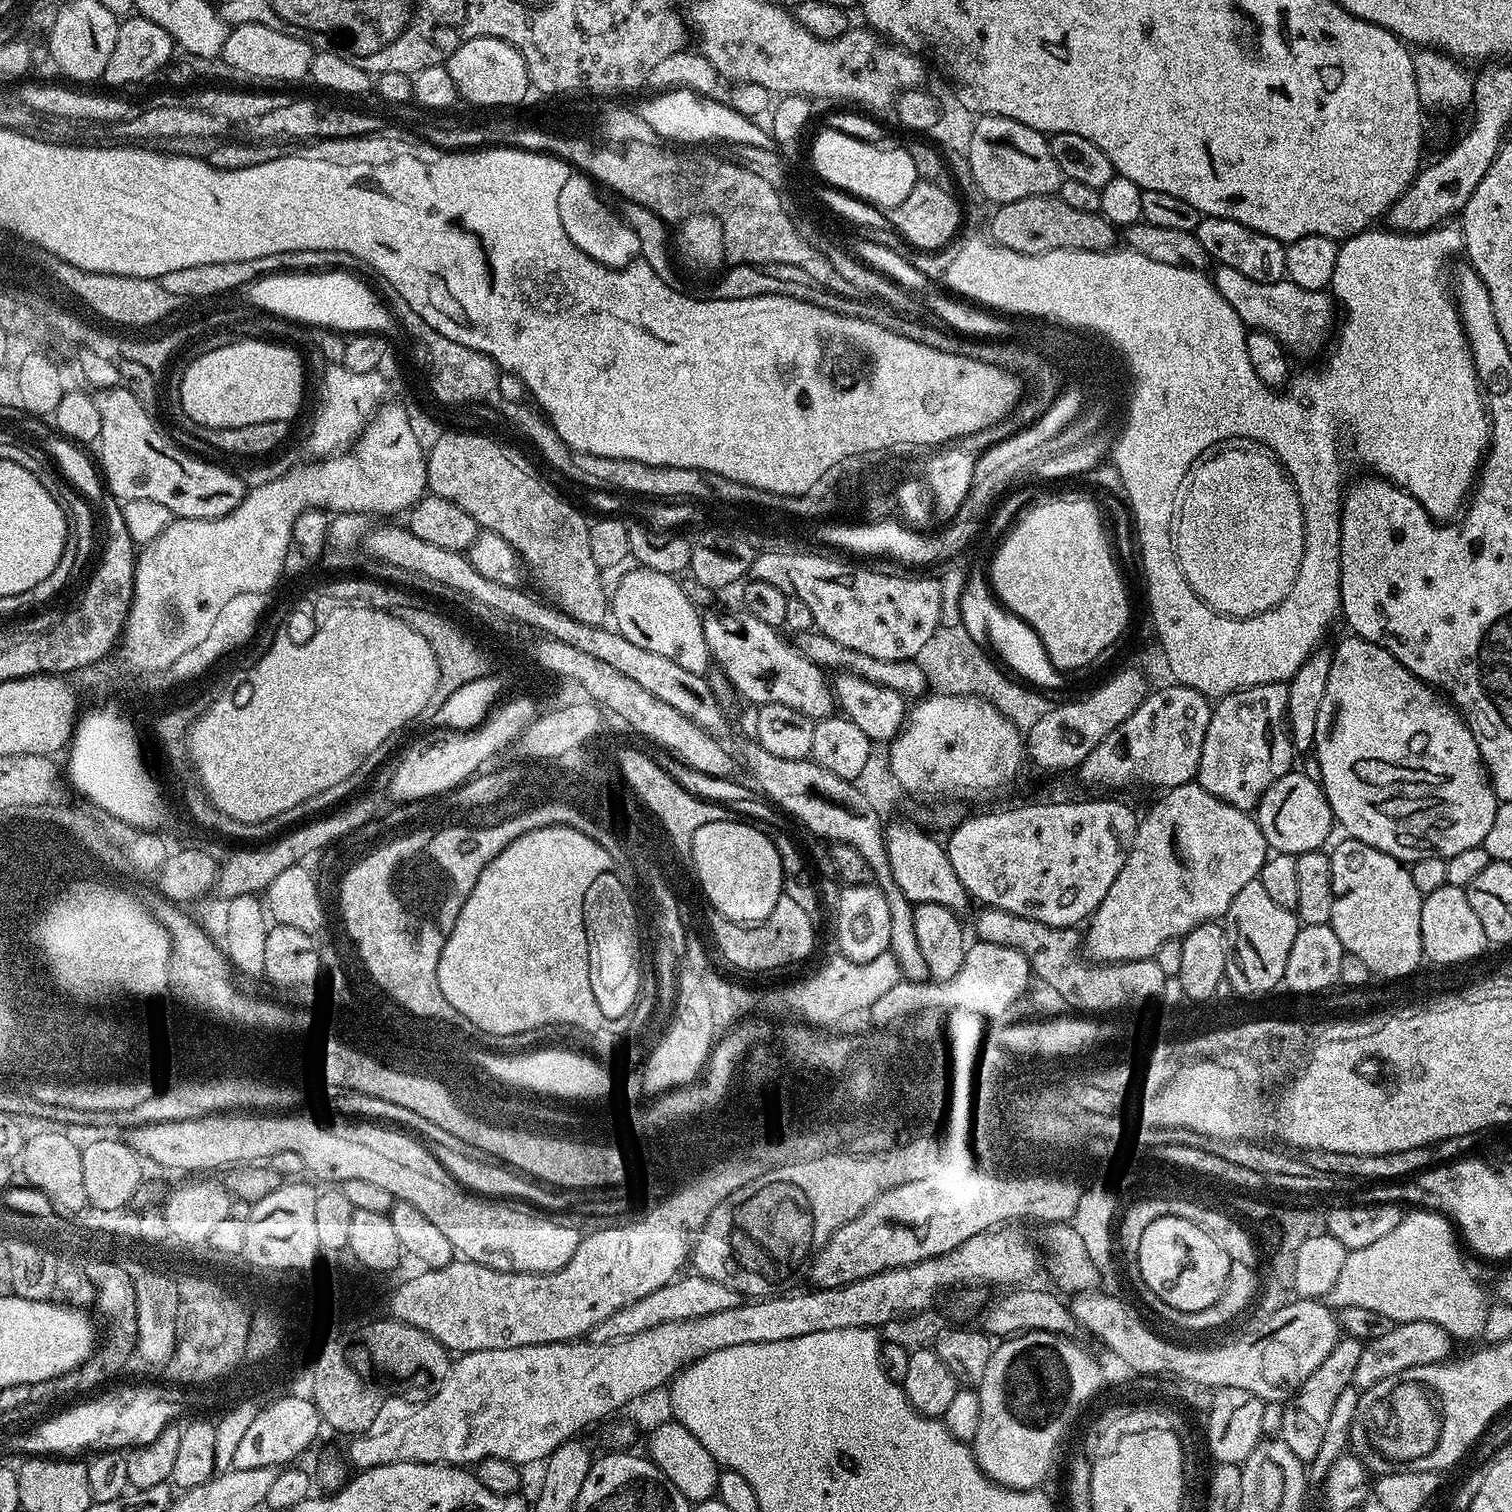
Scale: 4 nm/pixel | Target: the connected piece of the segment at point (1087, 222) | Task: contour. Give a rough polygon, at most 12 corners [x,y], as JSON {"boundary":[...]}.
{"boundary":[[1059,194],[995,209],[987,235],[1018,254],[1107,252],[1118,229]]}

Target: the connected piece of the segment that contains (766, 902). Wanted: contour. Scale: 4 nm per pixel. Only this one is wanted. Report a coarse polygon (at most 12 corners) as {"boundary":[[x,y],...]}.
{"boundary":[[735,818],[692,836],[707,903],[766,919],[786,877],[775,839]]}

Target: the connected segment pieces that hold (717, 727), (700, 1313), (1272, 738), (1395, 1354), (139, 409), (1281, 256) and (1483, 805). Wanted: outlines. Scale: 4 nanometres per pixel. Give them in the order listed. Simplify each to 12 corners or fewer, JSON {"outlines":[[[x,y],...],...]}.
{"outlines":[[[373,527],[375,561],[497,607],[645,687],[712,737],[728,718],[704,676],[578,623],[521,587],[491,581],[465,553]],[[689,1274],[591,1328],[587,1343],[632,1337],[744,1302]],[[1288,685],[1215,701],[1195,783],[1251,813],[1293,771]],[[1397,1323],[1364,1344],[1352,1384],[1363,1390],[1410,1366],[1447,1361],[1453,1333]],[[117,386],[94,396],[98,468],[117,500],[217,520],[244,501]],[[1206,216],[1207,259],[1254,282],[1285,279],[1285,241]],[[1334,648],[1313,742],[1335,823],[1408,866],[1498,801],[1459,711]]]}

